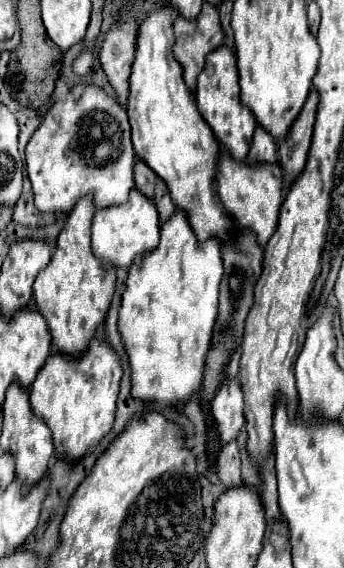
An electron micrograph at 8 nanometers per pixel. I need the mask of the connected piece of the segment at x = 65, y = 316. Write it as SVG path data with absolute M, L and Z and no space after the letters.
M81 198L71 210L65 228L57 238L57 246L51 258L51 264L39 272L33 284L33 300L39 314L49 326L55 348L71 358L79 358L89 342L95 338L99 326L105 322L113 292L115 292L115 268L99 260L91 252L91 218L95 206L91 198Z

